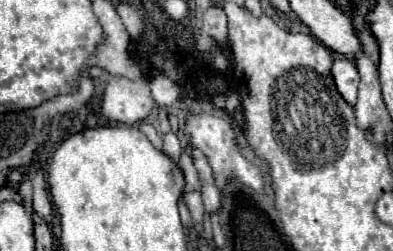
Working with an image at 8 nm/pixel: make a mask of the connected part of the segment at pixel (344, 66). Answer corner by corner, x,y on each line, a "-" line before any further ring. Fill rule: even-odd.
336,58
332,68
330,68
330,74
334,78
334,84
340,92
340,96
350,104
354,106
356,104
356,92
358,92
358,72
354,68
354,64
346,58

